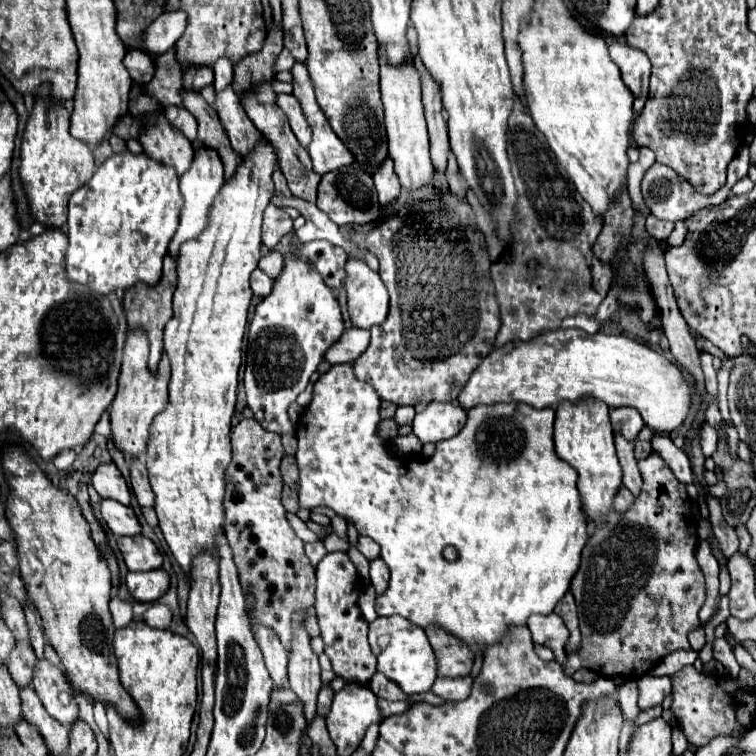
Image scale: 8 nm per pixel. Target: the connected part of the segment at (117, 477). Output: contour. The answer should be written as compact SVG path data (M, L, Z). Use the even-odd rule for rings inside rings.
M114 463L100 465L92 475L92 485L102 499L114 499L122 505L130 505L128 485Z

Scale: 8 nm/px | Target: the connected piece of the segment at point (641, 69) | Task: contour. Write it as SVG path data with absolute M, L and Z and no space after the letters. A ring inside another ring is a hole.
M614 43L610 45L610 57L618 65L622 73L622 81L634 95L634 111L640 113L648 99L648 79L650 79L650 61L646 53L626 45Z

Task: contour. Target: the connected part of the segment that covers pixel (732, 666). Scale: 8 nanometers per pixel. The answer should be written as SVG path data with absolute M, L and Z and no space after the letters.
M716 639L714 641L714 657L724 665L726 673L730 677L736 677L740 673L740 665L736 663L734 653L732 653L732 647L730 647L730 643L726 639Z

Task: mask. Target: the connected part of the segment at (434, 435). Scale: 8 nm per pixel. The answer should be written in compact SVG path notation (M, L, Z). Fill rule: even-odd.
M430 403L414 417L414 435L422 443L438 443L454 437L466 423L466 411L452 403Z

